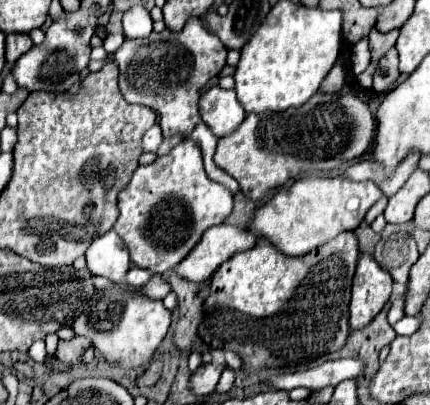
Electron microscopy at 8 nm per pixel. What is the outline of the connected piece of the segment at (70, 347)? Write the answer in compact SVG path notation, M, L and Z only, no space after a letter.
M73 337L69 341L61 339L59 345L57 345L57 353L55 355L65 365L77 365L83 349L89 347L89 345L91 345L91 341L87 341L87 337Z

